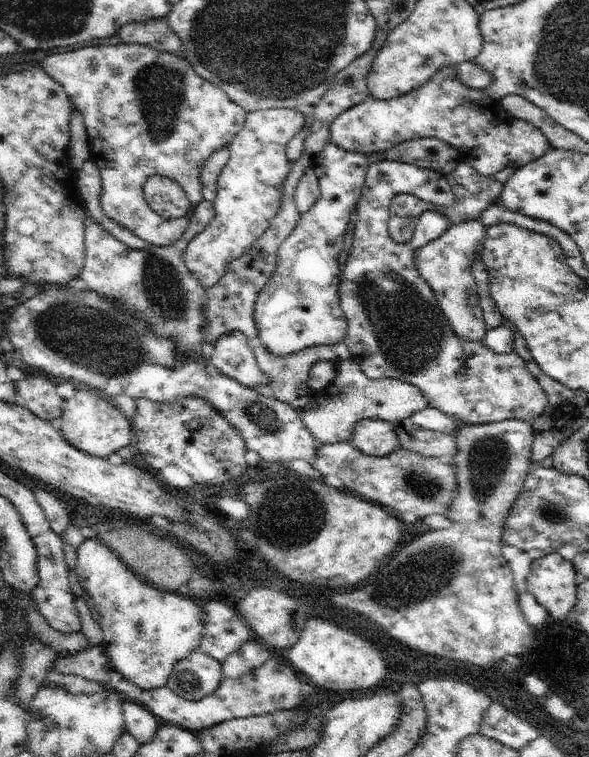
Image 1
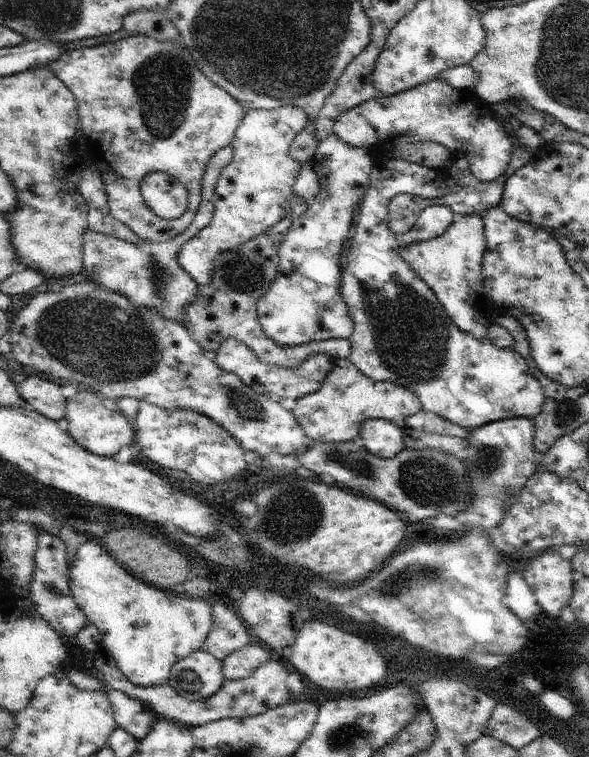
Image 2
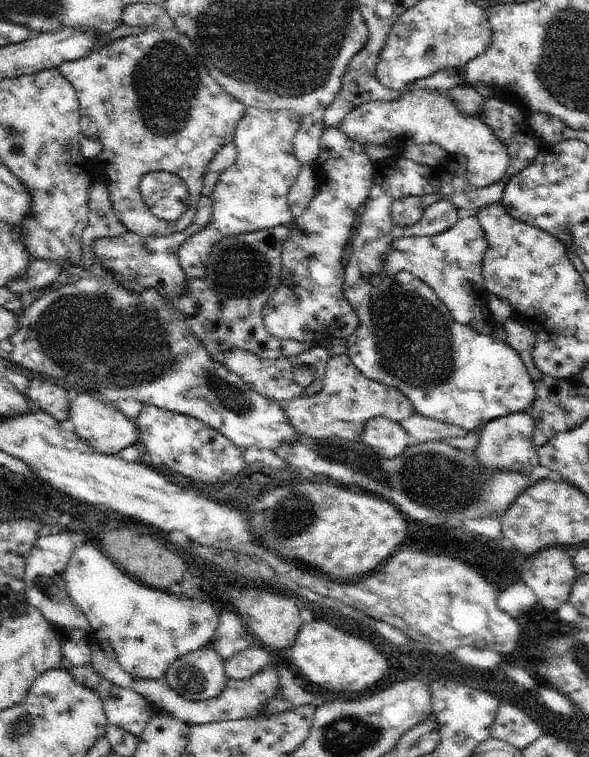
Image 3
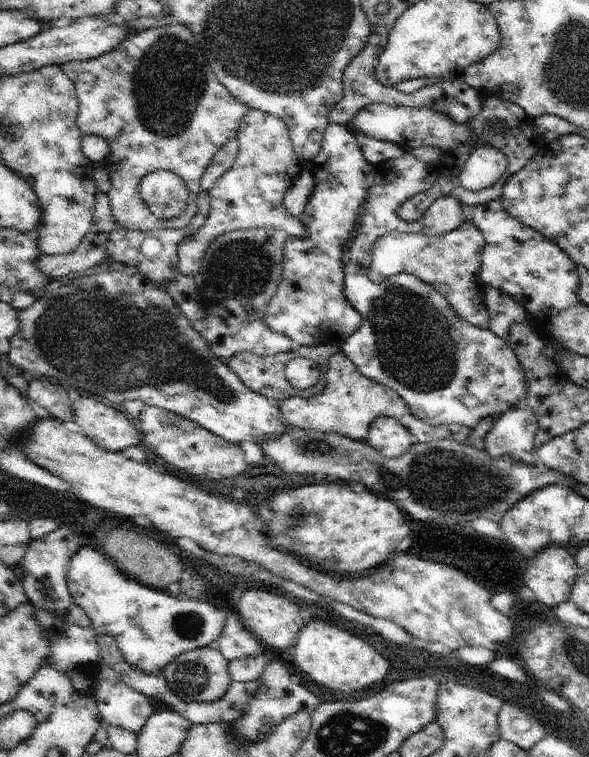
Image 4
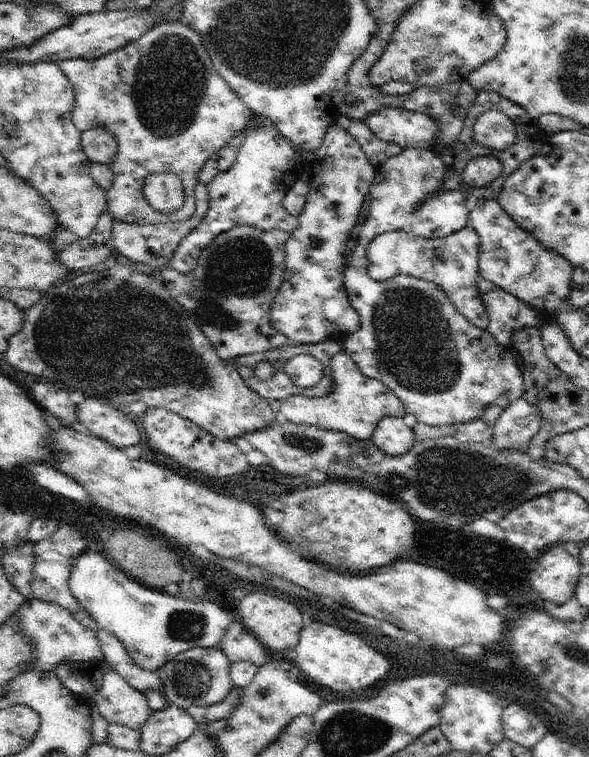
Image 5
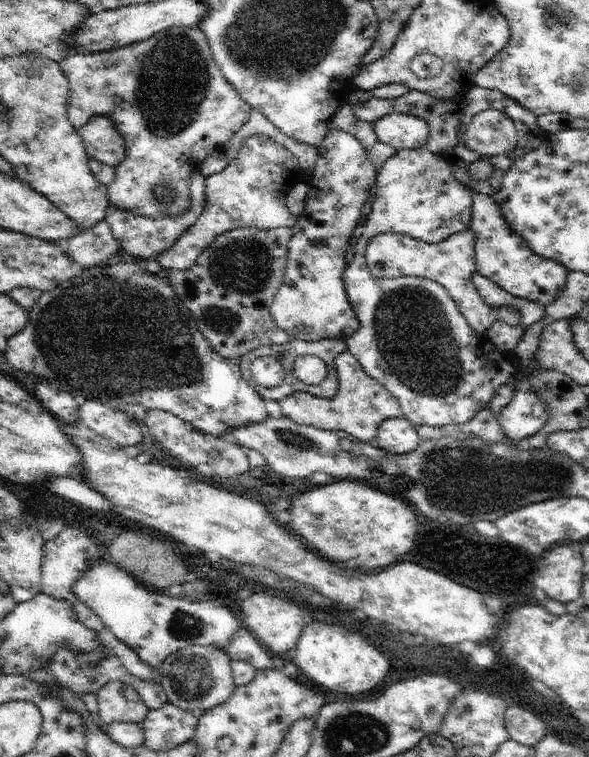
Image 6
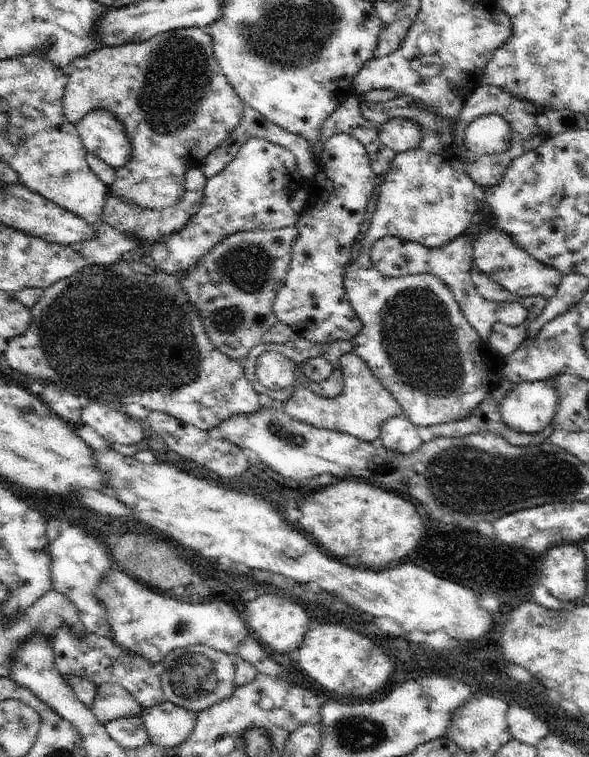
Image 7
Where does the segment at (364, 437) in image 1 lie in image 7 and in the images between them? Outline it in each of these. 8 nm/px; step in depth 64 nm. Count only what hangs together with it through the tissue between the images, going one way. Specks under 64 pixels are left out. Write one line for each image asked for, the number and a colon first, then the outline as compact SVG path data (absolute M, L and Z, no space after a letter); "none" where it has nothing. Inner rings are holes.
2: M367 420L361 424L361 432L353 442L363 446L373 456L387 460L405 448L401 434L399 424L391 424L387 420Z
3: M373 418L365 422L365 428L361 432L361 444L373 448L377 458L397 458L405 448L409 448L407 432L401 428L401 424L391 422L387 418Z
4: M377 418L369 424L367 444L371 444L385 458L401 458L413 446L413 434L395 418Z
5: M381 418L369 440L383 454L393 456L393 458L407 454L417 444L415 432L409 426L405 426L401 418Z
6: M405 416L383 420L377 426L375 440L377 440L377 448L381 448L393 456L409 454L421 444L421 436L415 432L415 428L411 426L411 422Z
7: M405 416L389 418L383 424L379 438L383 440L383 448L391 450L395 454L411 454L425 440L425 436L419 432L419 428L413 426Z

